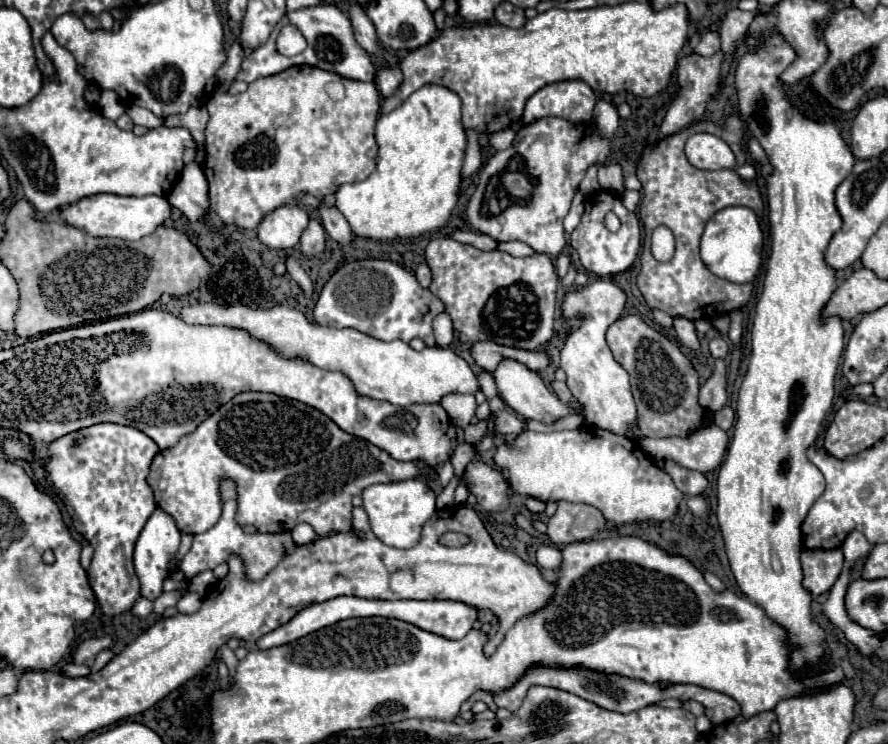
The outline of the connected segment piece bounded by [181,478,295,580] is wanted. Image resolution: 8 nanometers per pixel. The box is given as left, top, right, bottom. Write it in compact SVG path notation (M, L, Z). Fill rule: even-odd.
M229 478L221 480L221 502L223 502L223 514L219 518L219 522L203 532L203 534L195 534L193 546L191 550L185 554L183 562L181 562L181 570L185 574L185 578L193 578L195 574L203 572L203 570L213 570L217 564L227 562L227 558L231 554L237 554L245 560L247 564L247 576L251 580L261 580L271 568L275 568L281 562L283 550L291 550L295 544L291 540L289 532L283 534L261 533L253 528L253 534L245 534L242 527L235 522L235 512L237 512L237 484Z

